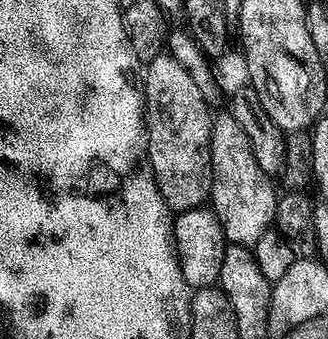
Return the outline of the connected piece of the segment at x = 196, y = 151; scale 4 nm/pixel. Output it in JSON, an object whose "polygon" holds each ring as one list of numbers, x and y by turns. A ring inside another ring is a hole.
{"polygon":[[162,52,144,63,145,136,153,179,170,211,199,210,209,202,211,172,211,128,214,115,203,100,203,92,183,69,183,64]]}

